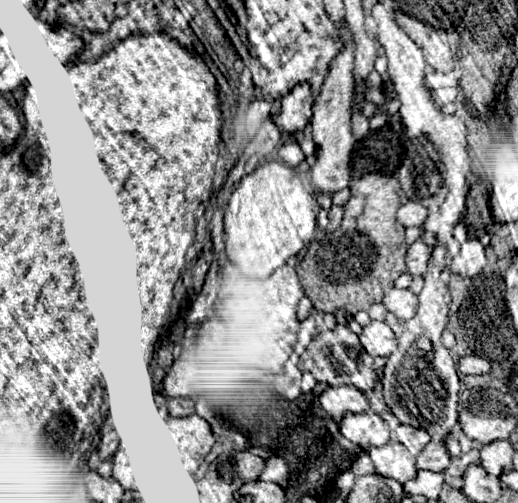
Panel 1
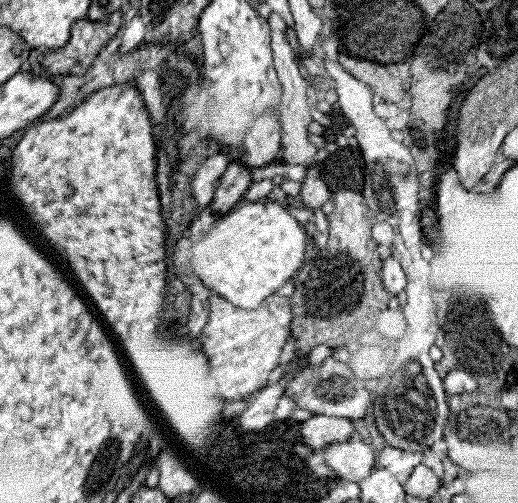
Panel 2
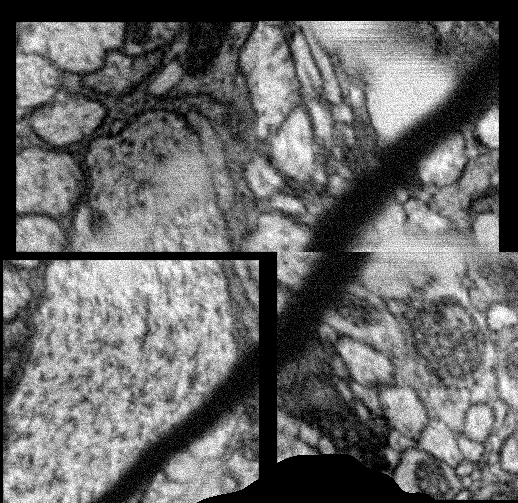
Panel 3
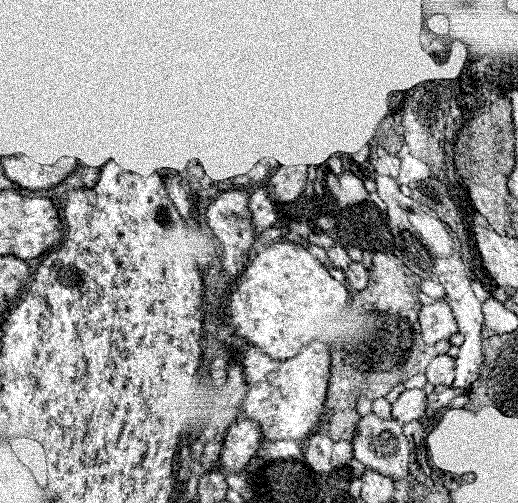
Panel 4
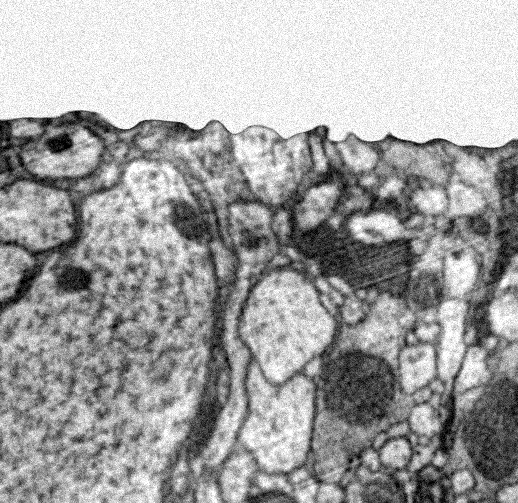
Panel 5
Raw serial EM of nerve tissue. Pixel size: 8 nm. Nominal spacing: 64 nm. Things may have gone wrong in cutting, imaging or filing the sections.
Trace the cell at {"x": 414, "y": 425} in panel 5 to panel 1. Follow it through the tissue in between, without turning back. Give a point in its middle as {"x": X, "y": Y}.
{"x": 400, "y": 301}

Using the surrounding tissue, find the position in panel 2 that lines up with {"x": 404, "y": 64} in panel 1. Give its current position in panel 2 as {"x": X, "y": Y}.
{"x": 354, "y": 100}

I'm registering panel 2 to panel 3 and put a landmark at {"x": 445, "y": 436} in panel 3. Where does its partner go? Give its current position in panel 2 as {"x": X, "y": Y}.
{"x": 392, "y": 486}

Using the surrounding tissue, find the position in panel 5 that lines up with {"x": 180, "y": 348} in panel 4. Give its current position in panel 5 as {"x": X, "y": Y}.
{"x": 192, "y": 352}

